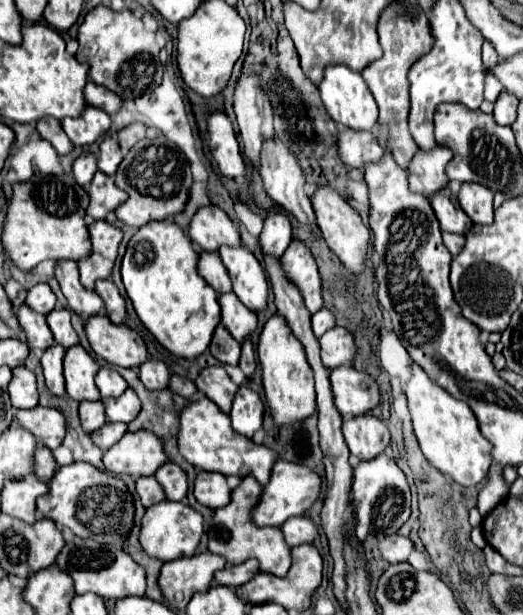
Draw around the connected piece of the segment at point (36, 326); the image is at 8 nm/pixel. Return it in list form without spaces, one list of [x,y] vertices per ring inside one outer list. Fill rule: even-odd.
[[[21,305],[19,313],[17,313],[17,319],[19,319],[19,325],[23,327],[23,331],[27,335],[29,347],[49,349],[51,345],[55,345],[51,329],[49,329],[49,325],[47,325],[43,315],[37,315],[35,311],[31,311],[25,305]]]

